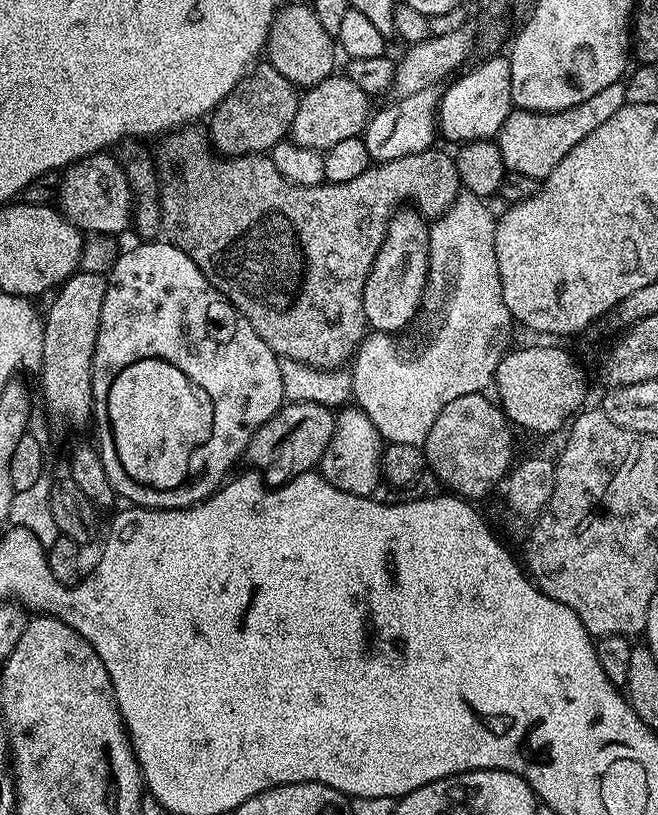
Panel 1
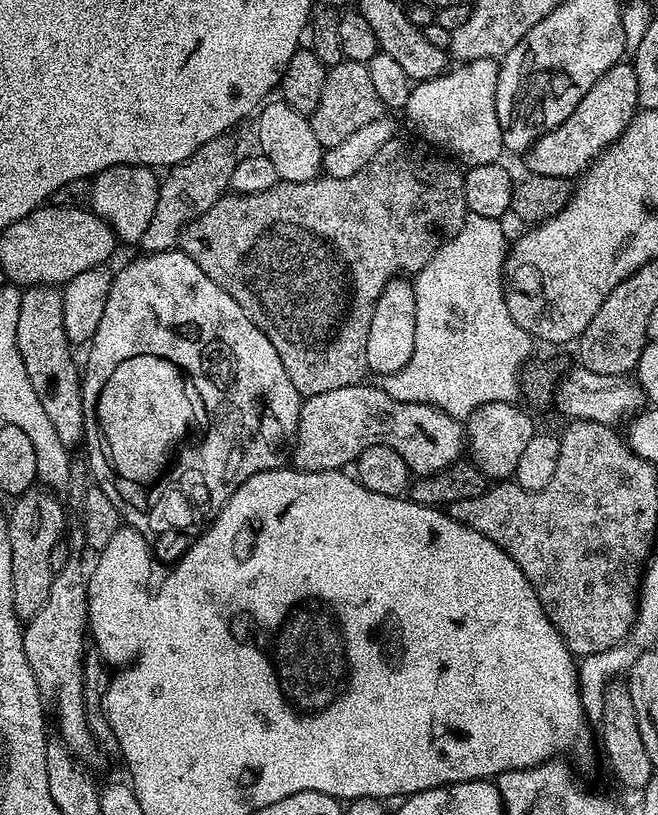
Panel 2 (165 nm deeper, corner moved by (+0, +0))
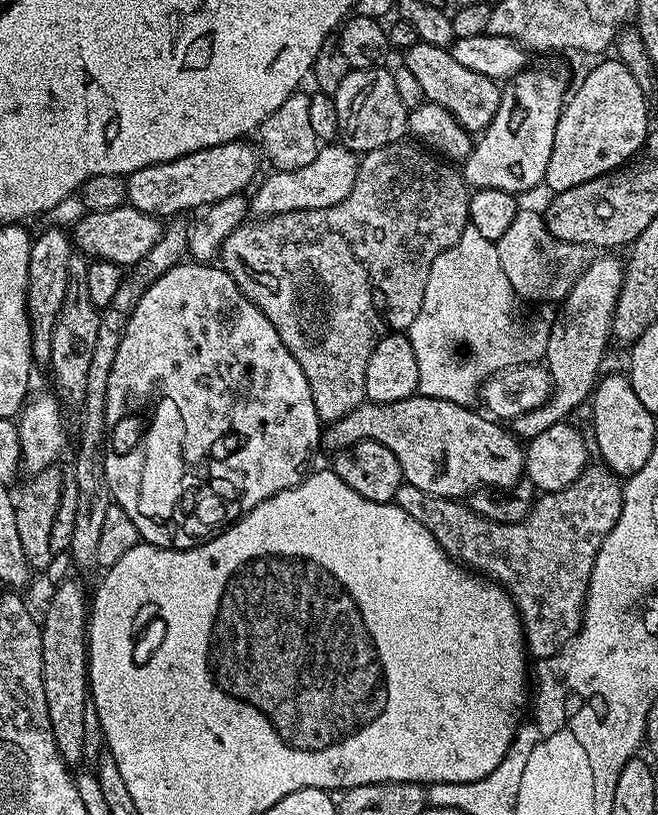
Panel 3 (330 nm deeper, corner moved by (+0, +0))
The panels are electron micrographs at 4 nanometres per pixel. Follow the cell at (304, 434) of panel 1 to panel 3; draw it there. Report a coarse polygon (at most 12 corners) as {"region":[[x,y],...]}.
{"region":[[365,402],[325,449],[376,440],[447,500],[515,489],[525,445],[472,406]]}

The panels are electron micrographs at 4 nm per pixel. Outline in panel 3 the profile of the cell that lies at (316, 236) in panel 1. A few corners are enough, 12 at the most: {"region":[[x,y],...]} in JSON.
{"region":[[359,157],[342,202],[237,226],[219,263],[321,422],[365,403],[380,304],[416,316],[468,223],[455,167]]}

